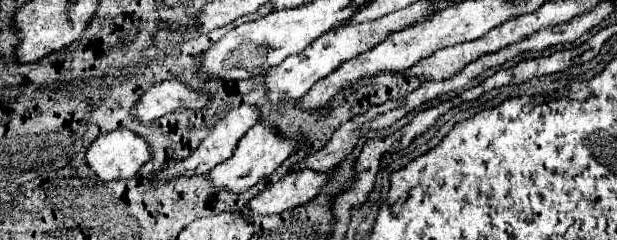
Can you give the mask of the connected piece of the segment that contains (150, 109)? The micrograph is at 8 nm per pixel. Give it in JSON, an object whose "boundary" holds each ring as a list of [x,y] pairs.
{"boundary":[[[169,79],[169,81],[161,81],[151,85],[141,97],[139,101],[135,101],[135,105],[131,107],[131,115],[143,123],[149,125],[151,121],[179,109],[179,107],[191,107],[191,109],[201,109],[203,105],[207,105],[207,97],[199,95],[195,91],[189,91],[185,87],[185,83],[181,83],[179,79]]]}

